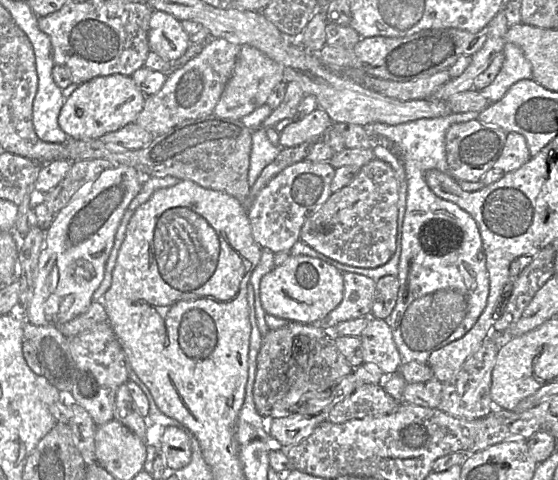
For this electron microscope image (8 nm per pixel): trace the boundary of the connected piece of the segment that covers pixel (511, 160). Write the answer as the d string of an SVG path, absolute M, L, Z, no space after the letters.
M509 132L500 157L480 181L485 186L491 185L503 178L507 173L519 169L530 158L526 138L517 132Z

